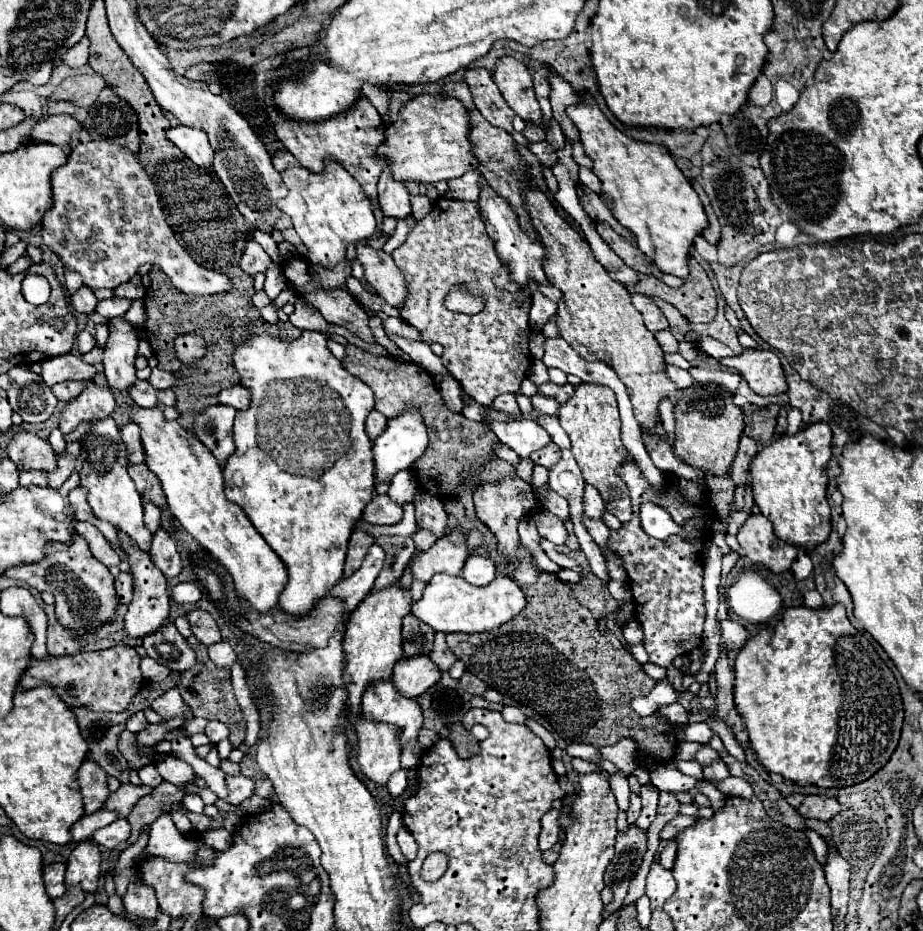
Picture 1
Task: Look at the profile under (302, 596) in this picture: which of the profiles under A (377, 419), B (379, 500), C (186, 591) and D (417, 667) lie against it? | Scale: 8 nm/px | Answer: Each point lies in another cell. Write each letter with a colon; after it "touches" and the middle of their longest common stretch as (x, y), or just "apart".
A: touches (365, 427)
B: touches (366, 505)
C: apart
D: apart

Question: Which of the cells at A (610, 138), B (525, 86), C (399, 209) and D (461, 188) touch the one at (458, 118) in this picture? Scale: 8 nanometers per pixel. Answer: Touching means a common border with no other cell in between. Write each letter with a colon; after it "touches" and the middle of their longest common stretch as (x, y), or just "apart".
A: apart
B: apart
C: touches (392, 175)
D: touches (462, 174)

